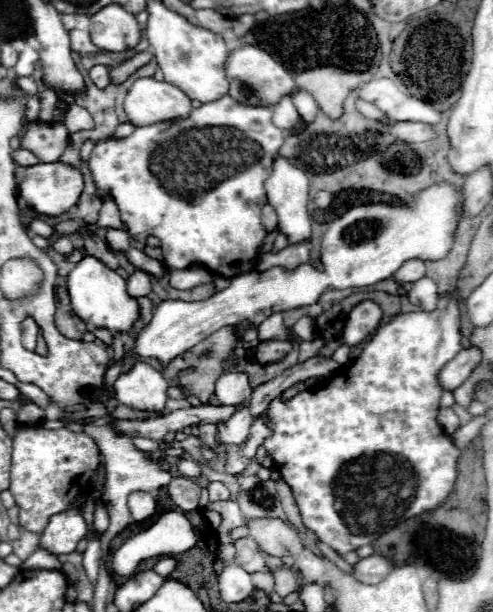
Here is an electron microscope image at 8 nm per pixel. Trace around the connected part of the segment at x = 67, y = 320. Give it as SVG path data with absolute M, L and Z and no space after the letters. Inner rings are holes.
M56 279L56 327L68 339L82 339L86 333L86 323L72 311L70 297L66 291L66 279Z

